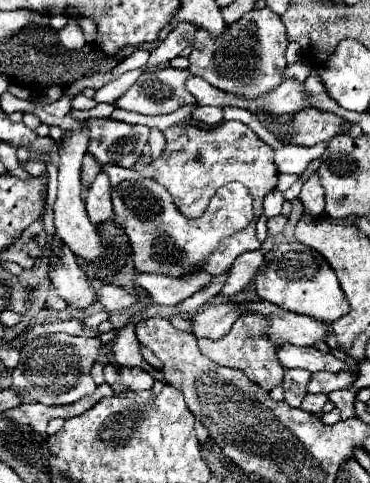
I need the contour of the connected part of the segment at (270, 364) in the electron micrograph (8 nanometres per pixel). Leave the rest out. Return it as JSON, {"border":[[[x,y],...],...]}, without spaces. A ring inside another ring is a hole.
{"border":[[[242,314],[234,326],[230,328],[230,332],[220,338],[220,340],[206,340],[200,338],[198,340],[198,348],[200,352],[204,352],[204,356],[208,356],[212,362],[220,364],[220,366],[228,366],[228,368],[238,368],[242,370],[252,382],[260,384],[264,390],[270,390],[274,386],[278,386],[282,382],[282,370],[280,370],[280,362],[274,354],[272,344],[268,342],[268,338],[264,338],[264,330],[266,330],[266,318],[262,318],[260,314]]]}

